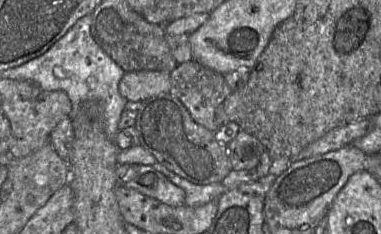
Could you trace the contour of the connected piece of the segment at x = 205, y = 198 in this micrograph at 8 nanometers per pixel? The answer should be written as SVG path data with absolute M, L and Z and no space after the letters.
M159 162L155 163L152 167L164 174L173 184L184 190L185 205L187 206L196 207L212 200L218 200L218 198L227 190L221 182L207 185L194 184L170 171Z

